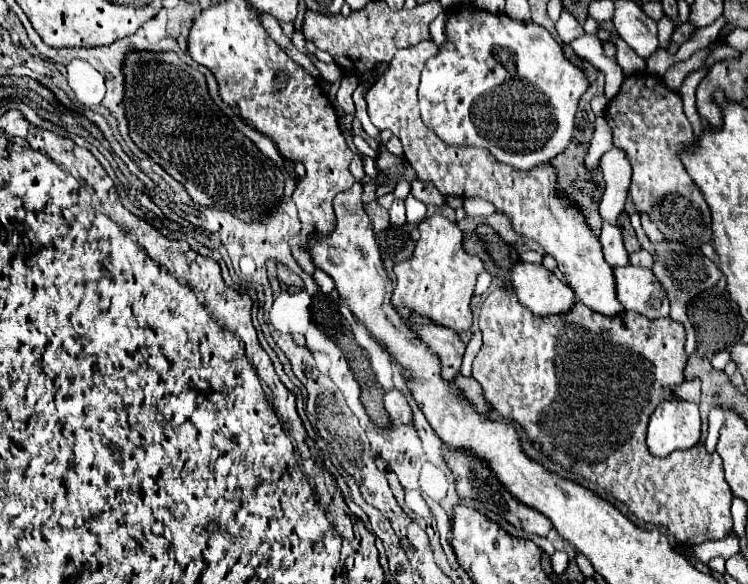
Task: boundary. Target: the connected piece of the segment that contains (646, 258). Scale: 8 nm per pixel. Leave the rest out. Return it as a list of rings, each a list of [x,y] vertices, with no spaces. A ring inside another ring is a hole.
[[[638,249],[638,251],[630,253],[630,263],[636,265],[636,267],[650,269],[652,267],[652,255],[648,251],[644,251],[644,249]]]

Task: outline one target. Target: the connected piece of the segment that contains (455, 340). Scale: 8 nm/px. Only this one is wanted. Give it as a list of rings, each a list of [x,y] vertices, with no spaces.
[[[434,323],[424,325],[418,331],[418,335],[430,347],[430,351],[442,359],[442,377],[446,381],[454,381],[454,377],[460,373],[462,355],[466,347],[462,337],[454,329],[434,325]]]

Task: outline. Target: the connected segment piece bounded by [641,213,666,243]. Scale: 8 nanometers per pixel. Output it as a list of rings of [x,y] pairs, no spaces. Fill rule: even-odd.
[[[647,213],[641,214],[641,224],[646,235],[652,242],[660,243],[666,240],[664,236],[662,235],[662,233],[657,228],[657,226],[651,221]]]

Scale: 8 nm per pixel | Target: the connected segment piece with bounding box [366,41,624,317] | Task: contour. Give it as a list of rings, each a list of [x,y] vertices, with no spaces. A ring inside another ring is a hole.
[[[422,41],[414,47],[400,49],[390,61],[386,73],[368,89],[368,115],[372,123],[384,131],[390,129],[404,147],[404,157],[418,173],[420,181],[432,183],[440,193],[454,197],[482,197],[496,205],[498,213],[510,217],[512,227],[526,235],[528,239],[540,243],[548,255],[558,263],[560,273],[566,283],[574,289],[576,299],[588,309],[614,317],[624,313],[624,307],[618,305],[614,289],[614,269],[604,261],[602,247],[598,237],[584,223],[582,213],[570,205],[566,199],[558,197],[554,183],[556,171],[550,165],[538,165],[530,171],[518,171],[510,165],[498,163],[490,151],[482,147],[448,147],[430,131],[420,117],[418,107],[418,83],[420,73],[430,57],[438,53],[434,41]]]

